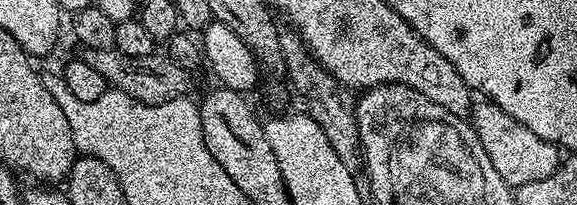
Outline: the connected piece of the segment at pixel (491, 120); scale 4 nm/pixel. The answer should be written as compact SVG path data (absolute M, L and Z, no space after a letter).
M476 100L471 106L469 120L477 139L481 139L481 147L485 147L485 155L489 155L489 163L493 163L497 175L501 175L507 185L518 187L525 183L537 183L537 179L545 179L557 171L561 160L559 146L541 139L541 135L533 135L525 123L513 119L513 115L505 115L505 111L492 101Z

